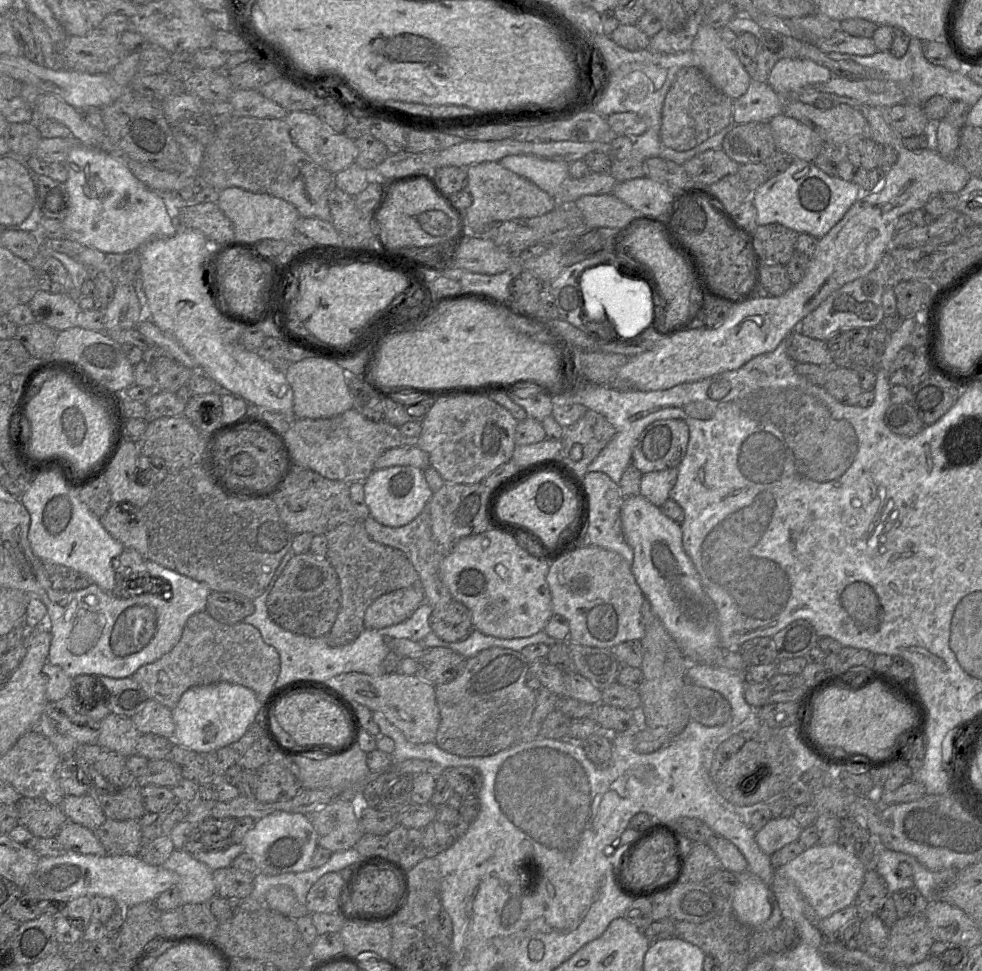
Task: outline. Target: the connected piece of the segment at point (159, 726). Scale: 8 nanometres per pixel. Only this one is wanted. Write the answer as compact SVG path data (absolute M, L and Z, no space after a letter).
M148 699L131 719L141 734L153 734L173 739L175 724L172 709L157 701Z

